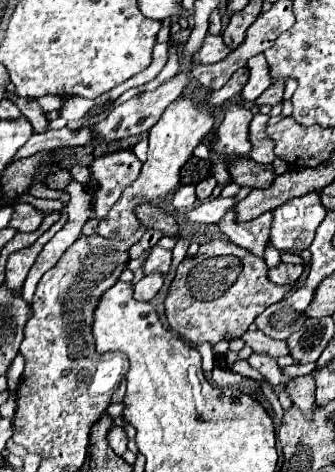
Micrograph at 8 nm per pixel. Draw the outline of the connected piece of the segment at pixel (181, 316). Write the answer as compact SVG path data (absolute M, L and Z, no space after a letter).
M211 240L207 244L199 246L199 252L195 256L183 258L183 262L177 266L177 274L169 286L169 294L165 298L165 316L175 334L185 338L191 344L217 344L219 340L233 340L247 332L249 324L271 304L285 298L285 294L293 288L293 284L277 286L267 278L267 264L263 258L257 258L255 254L249 254L245 248L235 246L229 240Z

